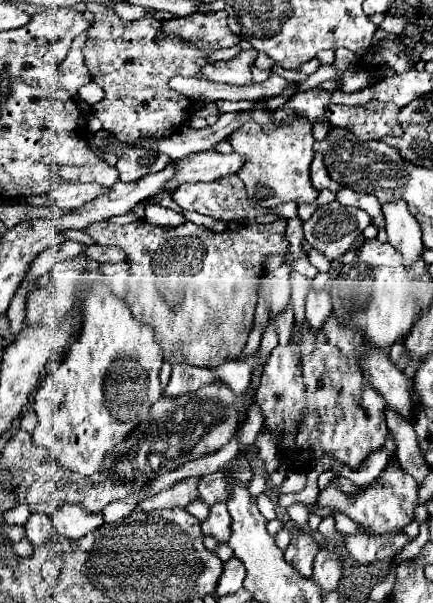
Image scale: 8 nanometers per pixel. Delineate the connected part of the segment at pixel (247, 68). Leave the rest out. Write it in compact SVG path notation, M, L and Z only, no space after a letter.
M243 51L239 57L231 61L215 61L207 63L201 71L203 79L213 83L227 83L227 85L251 85L251 65L257 57L257 51Z

